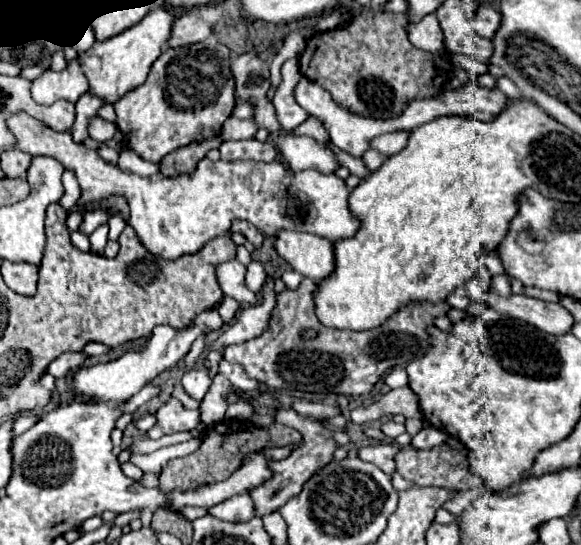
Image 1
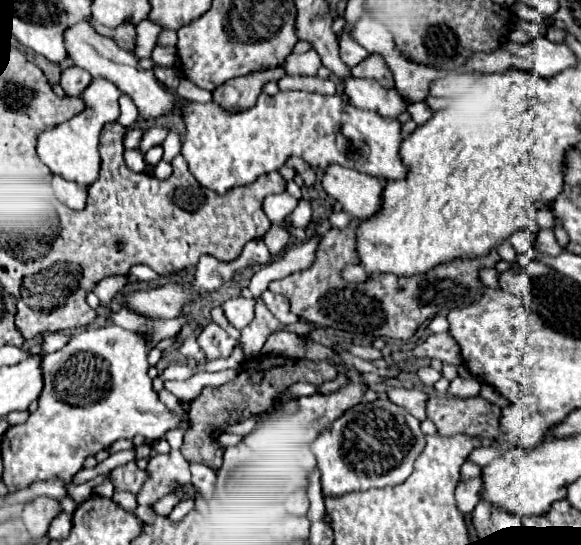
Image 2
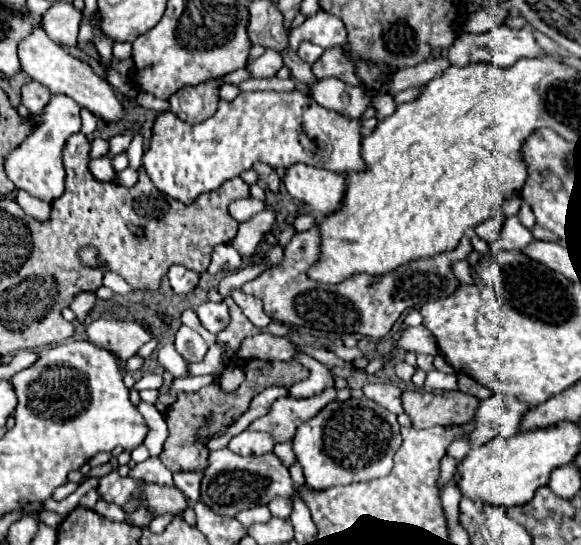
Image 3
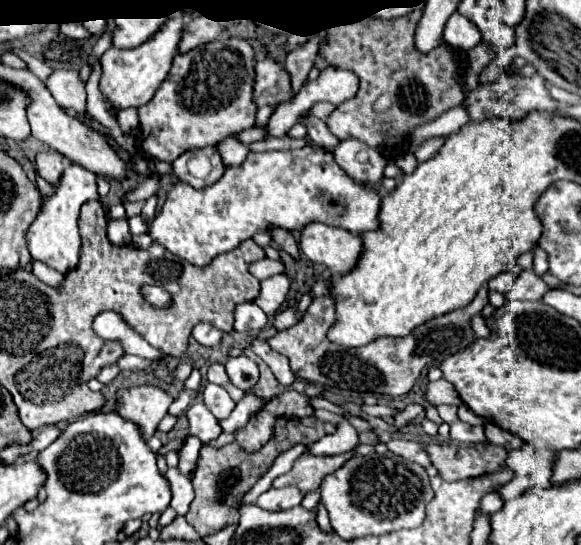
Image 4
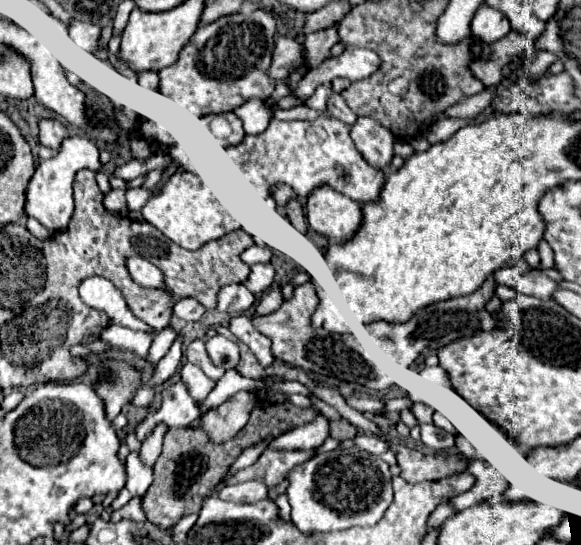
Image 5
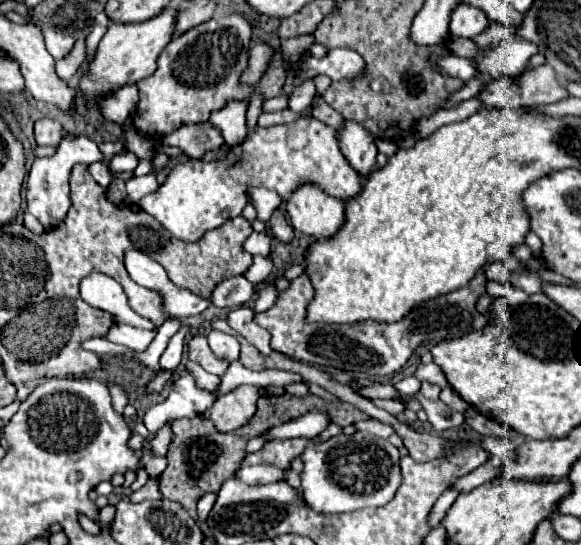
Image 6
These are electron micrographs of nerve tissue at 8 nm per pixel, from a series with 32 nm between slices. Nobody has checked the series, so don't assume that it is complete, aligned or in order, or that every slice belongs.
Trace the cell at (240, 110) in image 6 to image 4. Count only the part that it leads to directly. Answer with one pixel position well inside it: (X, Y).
(233, 152)

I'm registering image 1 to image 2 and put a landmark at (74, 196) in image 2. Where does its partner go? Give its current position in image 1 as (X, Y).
(24, 280)

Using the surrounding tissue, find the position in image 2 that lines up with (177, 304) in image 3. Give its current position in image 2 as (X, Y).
(204, 297)

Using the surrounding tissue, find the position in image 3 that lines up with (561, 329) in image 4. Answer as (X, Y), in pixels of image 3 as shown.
(548, 284)

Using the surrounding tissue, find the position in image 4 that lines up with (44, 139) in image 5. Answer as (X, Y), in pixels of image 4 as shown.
(45, 175)

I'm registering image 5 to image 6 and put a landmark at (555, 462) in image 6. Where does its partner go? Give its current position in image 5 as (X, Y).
(559, 470)

